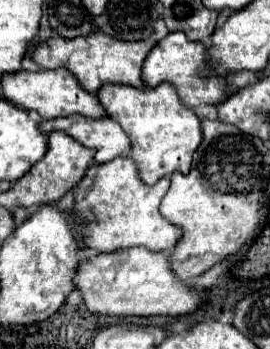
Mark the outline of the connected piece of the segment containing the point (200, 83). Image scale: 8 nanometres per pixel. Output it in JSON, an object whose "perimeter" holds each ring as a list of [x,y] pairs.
{"perimeter":[[[176,31],[160,39],[148,53],[148,61],[144,61],[142,67],[142,81],[146,81],[148,87],[156,87],[160,83],[174,85],[180,101],[188,107],[196,107],[202,103],[218,105],[220,101],[226,99],[226,79],[220,79],[216,75],[204,77],[202,73],[208,73],[206,65],[208,65],[206,47],[202,43],[190,43],[182,31]]]}

